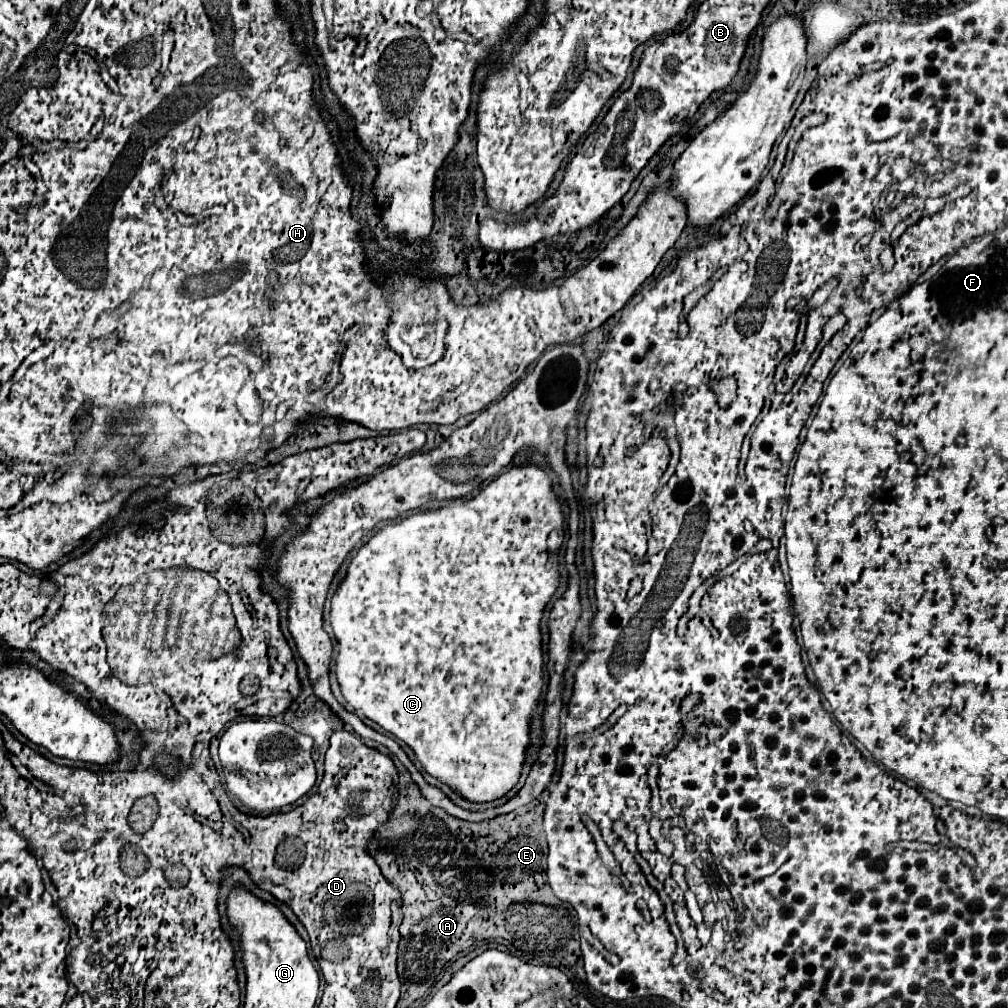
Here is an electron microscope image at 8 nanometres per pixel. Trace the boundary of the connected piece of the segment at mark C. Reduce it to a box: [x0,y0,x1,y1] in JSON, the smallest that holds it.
[331,463,563,803]

